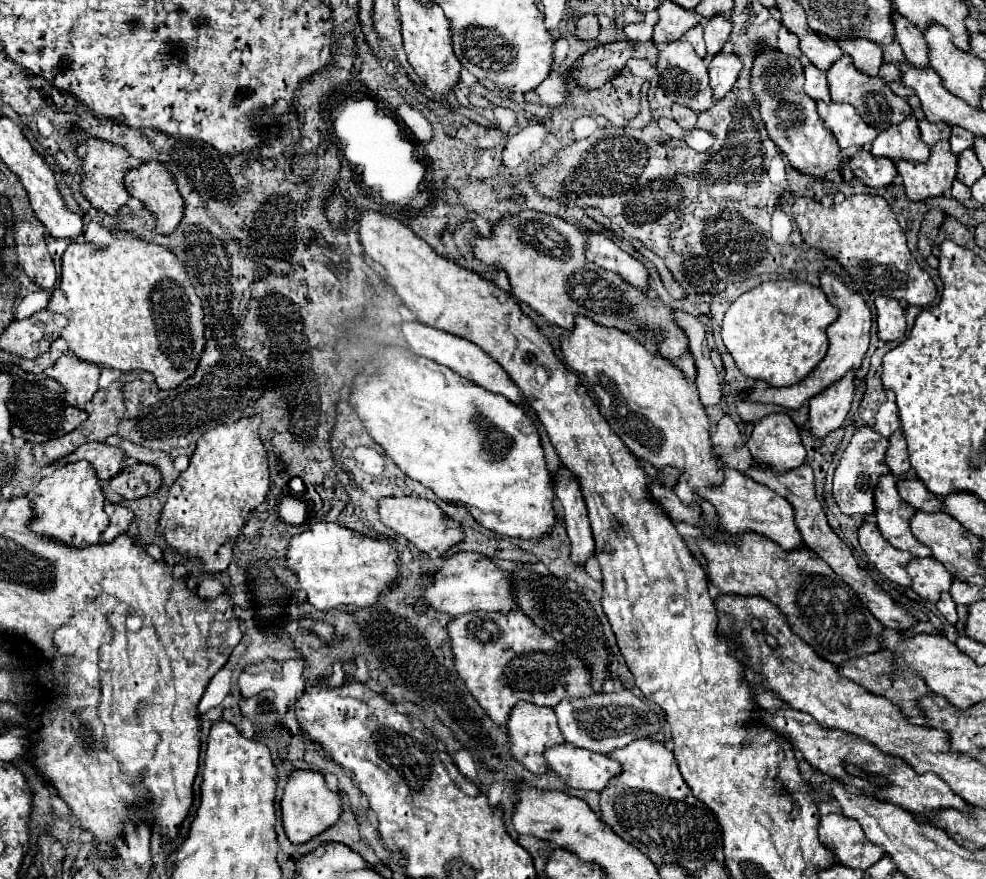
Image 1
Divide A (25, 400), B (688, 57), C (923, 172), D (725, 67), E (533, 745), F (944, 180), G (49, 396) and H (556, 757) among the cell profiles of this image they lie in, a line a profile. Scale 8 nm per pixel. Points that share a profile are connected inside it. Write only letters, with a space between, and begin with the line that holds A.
A G
B
C F
D
E
H

